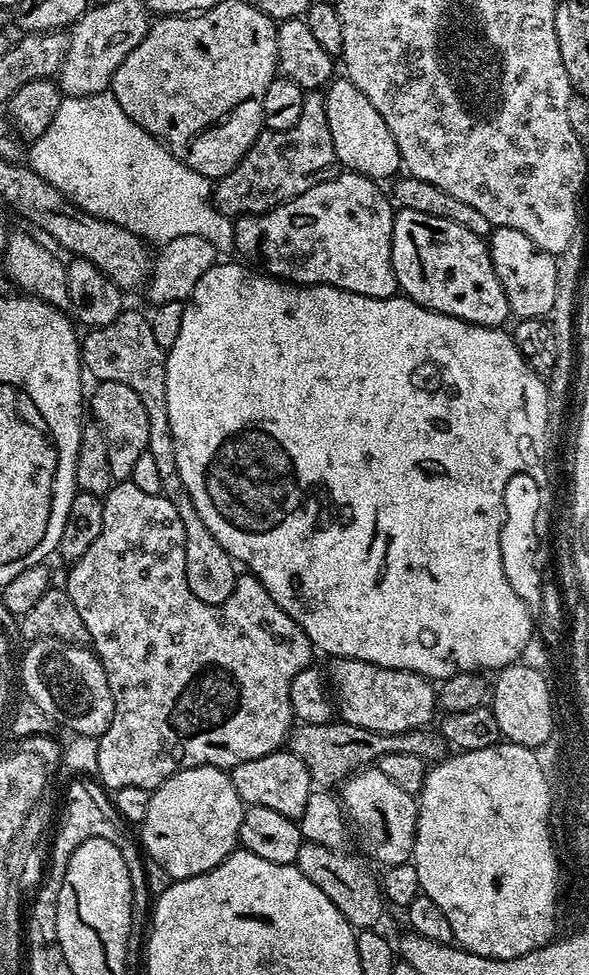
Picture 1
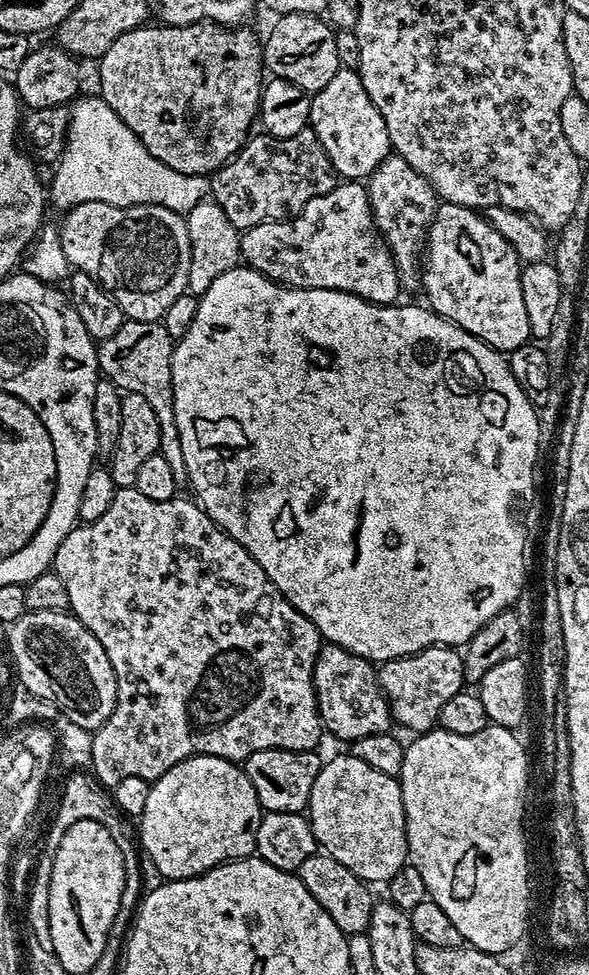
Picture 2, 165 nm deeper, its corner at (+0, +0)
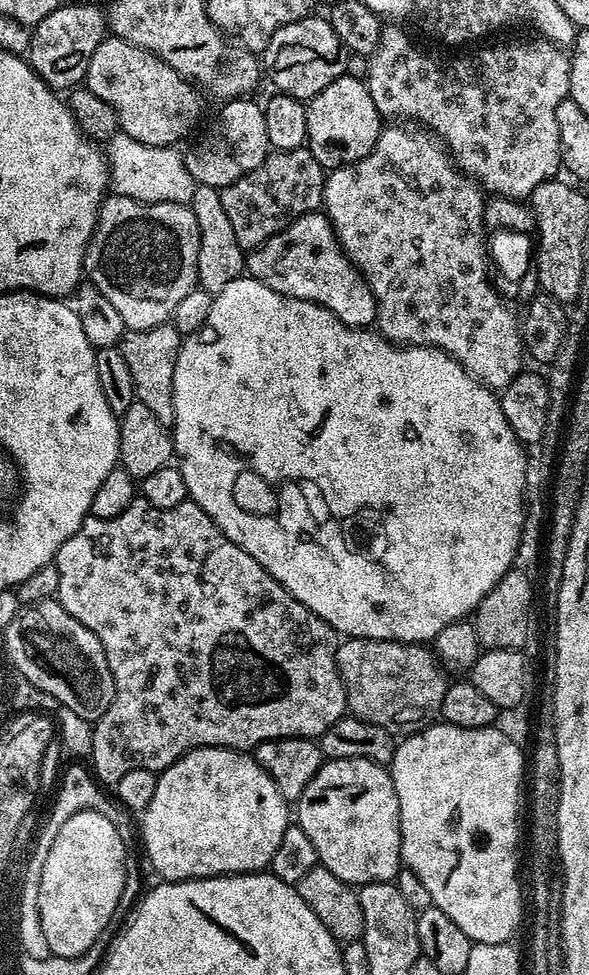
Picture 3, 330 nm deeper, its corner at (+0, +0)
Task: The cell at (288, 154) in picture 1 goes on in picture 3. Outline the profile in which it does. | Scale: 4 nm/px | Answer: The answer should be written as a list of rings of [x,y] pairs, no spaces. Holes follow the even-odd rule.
[[[308,147],[295,148],[285,152],[269,151],[268,156],[256,169],[250,170],[234,183],[220,189],[222,206],[226,209],[234,234],[238,238],[238,246],[242,246],[245,250],[262,246],[271,236],[286,230],[286,226],[290,226],[299,216],[317,211],[324,202],[325,179],[326,169],[318,162],[318,158],[314,158],[314,154]]]

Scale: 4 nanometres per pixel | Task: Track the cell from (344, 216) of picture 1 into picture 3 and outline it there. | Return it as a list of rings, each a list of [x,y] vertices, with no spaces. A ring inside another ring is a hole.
[[[317,210],[299,216],[290,226],[286,226],[286,230],[271,236],[262,246],[251,249],[246,256],[246,272],[258,282],[270,286],[270,290],[274,290],[278,294],[322,305],[346,326],[368,328],[375,325],[376,299],[374,294],[368,283],[365,282],[363,274],[348,261],[347,254],[336,240],[336,232],[332,228],[332,223],[329,222],[323,211]]]

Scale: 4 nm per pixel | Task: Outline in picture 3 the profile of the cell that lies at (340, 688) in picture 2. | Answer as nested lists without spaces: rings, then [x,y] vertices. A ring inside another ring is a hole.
[[[353,636],[336,645],[336,668],[344,683],[347,711],[359,720],[374,722],[393,734],[413,734],[427,728],[440,715],[442,698],[450,680],[440,666],[436,653],[424,644],[401,644],[398,640],[367,640]]]

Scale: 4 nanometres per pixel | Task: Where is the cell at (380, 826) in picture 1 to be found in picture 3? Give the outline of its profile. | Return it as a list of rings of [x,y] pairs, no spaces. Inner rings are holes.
[[[328,760],[318,774],[310,778],[310,786],[294,801],[295,827],[310,838],[317,861],[330,874],[338,874],[347,884],[363,886],[395,881],[402,867],[400,855],[400,803],[394,790],[392,773],[383,764],[372,760]]]

